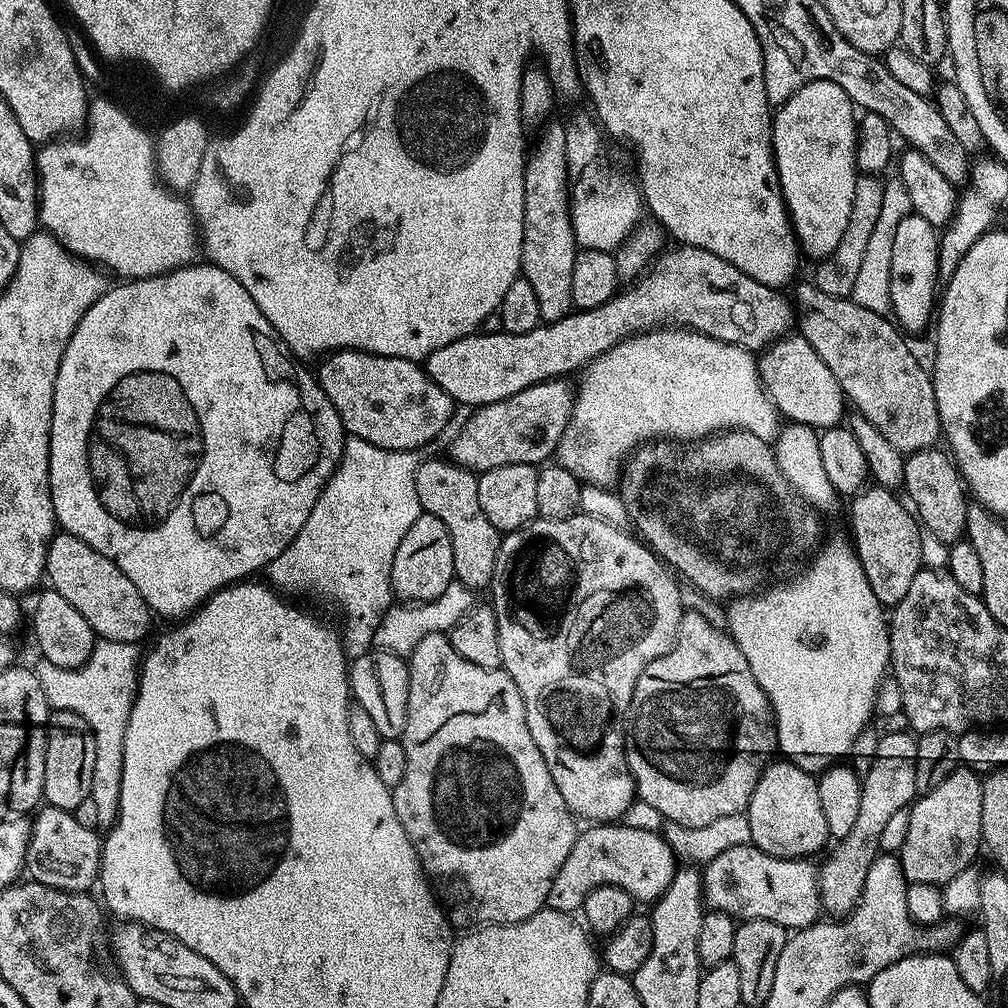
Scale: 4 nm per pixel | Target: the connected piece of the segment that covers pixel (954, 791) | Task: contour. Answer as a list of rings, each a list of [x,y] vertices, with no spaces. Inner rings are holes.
[[[958,766],[955,771],[953,771],[950,775],[947,776],[946,781],[942,782],[935,787],[934,790],[930,792],[923,793],[912,805],[909,809],[910,812],[910,825],[909,829],[906,832],[906,839],[903,842],[903,846],[901,846],[898,853],[898,861],[900,863],[901,875],[908,881],[909,883],[915,885],[931,885],[931,886],[945,886],[954,879],[960,872],[964,871],[968,867],[971,867],[975,861],[974,858],[979,850],[982,848],[983,841],[983,832],[981,830],[981,822],[982,822],[982,798],[984,797],[984,787],[983,781],[973,769],[970,769],[966,766]]]

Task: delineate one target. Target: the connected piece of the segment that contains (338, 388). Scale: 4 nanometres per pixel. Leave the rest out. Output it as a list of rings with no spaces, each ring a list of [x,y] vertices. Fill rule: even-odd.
[[[354,348],[329,352],[321,360],[320,388],[338,410],[349,437],[386,450],[414,452],[439,432],[441,435],[454,414],[454,402],[415,360],[357,352]]]

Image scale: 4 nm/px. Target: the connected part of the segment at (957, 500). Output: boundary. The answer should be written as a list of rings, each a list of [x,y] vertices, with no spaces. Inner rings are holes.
[[[940,446],[907,453],[902,488],[903,491],[908,491],[907,499],[919,523],[927,531],[929,528],[938,539],[948,540],[947,542],[955,542],[965,535],[966,510],[970,498],[964,494],[966,486],[962,481],[961,469],[954,463],[953,457],[948,452],[944,453]]]

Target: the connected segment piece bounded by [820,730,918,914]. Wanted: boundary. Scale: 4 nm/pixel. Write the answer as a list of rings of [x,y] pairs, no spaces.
[[[885,731],[885,736],[877,742],[876,757],[872,760],[872,765],[868,768],[868,773],[863,773],[860,786],[860,801],[858,802],[858,819],[854,821],[854,827],[844,841],[836,846],[832,852],[832,857],[825,862],[824,868],[820,872],[820,887],[824,895],[825,903],[836,912],[849,913],[860,901],[860,896],[864,893],[864,883],[866,874],[876,857],[881,855],[880,843],[884,827],[890,823],[890,818],[898,814],[898,810],[908,808],[917,799],[916,791],[916,741],[917,737],[911,731],[893,732]]]

